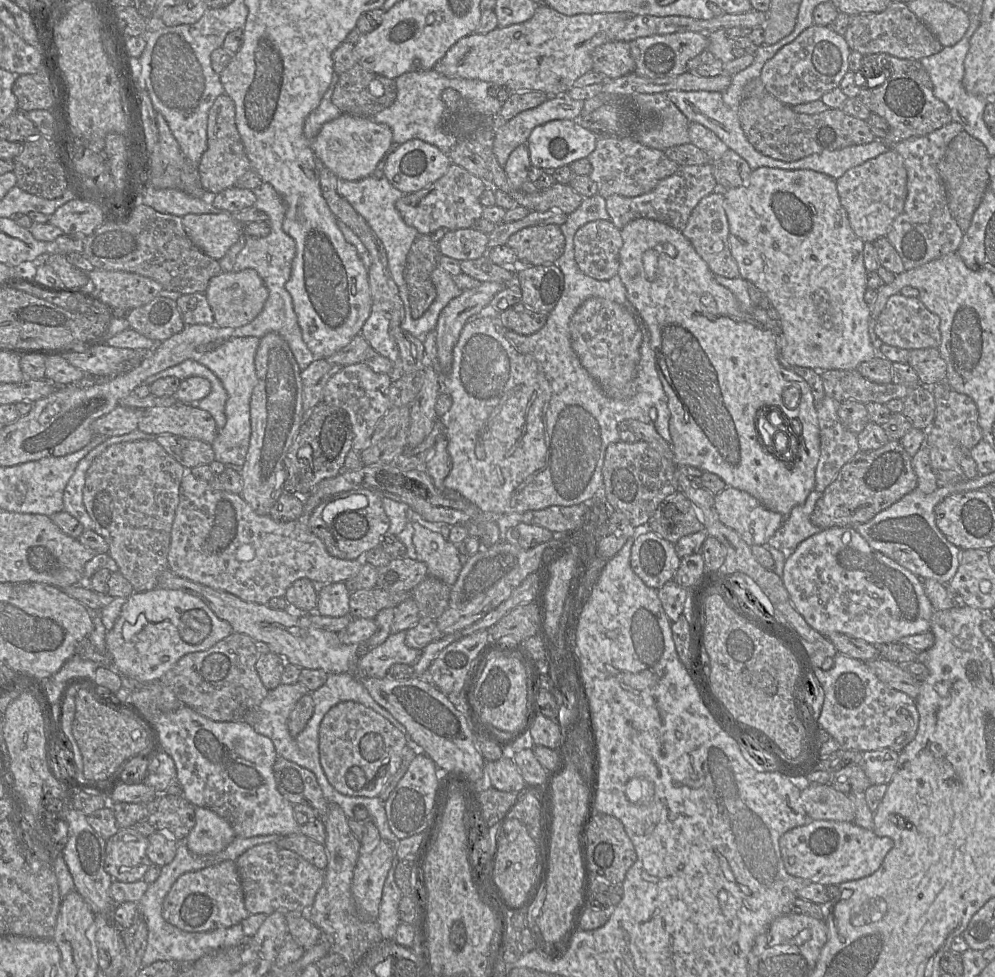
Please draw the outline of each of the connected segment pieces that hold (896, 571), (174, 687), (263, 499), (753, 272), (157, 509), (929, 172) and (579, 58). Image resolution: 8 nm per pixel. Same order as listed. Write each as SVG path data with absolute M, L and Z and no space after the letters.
M832 527L822 529L819 533L816 533L804 540L792 552L788 553L781 578L796 610L812 628L824 636L833 632L839 632L856 639L864 640L869 644L880 645L896 643L902 637L921 634L930 630L930 618L934 609L925 595L922 580L917 575L899 565L883 553L873 549L862 535L853 527Z
M234 632L208 650L184 655L159 681L168 686L183 705L210 720L243 721L269 692L255 667L260 654L252 638Z
M274 332L259 339L255 354L255 370L257 384L250 399L250 443L245 463L239 470L242 479L240 495L258 515L269 515L274 503L285 492L283 488L285 479L284 460L301 426L304 412L302 406L303 384L300 376L301 370L288 343Z
M762 166L751 171L745 185L724 191L724 210L729 224L729 247L731 255L738 265L739 277L759 288L779 314L778 358L784 367L805 367L816 371L856 370L858 365L873 360L878 355L868 332L870 307L864 301L868 273L863 257L865 242L851 228L847 212L839 199L836 180L826 174L809 169L786 170Z
M137 440L112 444L99 454L87 470L83 487L83 503L90 516L94 531L108 543L108 555L115 561L118 571L132 584L135 592L150 591L157 587L159 575L168 569L167 555L170 546L171 529L177 505L179 503L179 488L186 469L182 464L171 457L155 440Z
M951 121L925 136L901 141L891 148L904 160L907 197L902 213L895 218L886 237L901 257L905 270L957 253L962 242L964 233L951 215L946 187L937 170L948 144L962 130L960 123Z
M538 4L534 15L523 23L498 26L487 34L472 33L461 38L434 70L450 78L492 82L510 91L542 91L549 97L563 95L580 76L592 70L592 53L596 47L610 42L610 27L633 15L611 12L566 16Z

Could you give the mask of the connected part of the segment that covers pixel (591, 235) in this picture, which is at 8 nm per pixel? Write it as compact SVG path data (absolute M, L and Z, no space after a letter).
M610 220L588 222L574 236L575 261L584 274L609 280L617 275L622 245L621 232Z

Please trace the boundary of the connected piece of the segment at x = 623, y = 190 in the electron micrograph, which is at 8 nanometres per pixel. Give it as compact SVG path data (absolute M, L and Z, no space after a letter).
M598 136L596 147L587 159L592 166L588 176L597 184L598 195L605 198L615 194L634 197L647 193L679 168L663 151L647 147L633 137Z

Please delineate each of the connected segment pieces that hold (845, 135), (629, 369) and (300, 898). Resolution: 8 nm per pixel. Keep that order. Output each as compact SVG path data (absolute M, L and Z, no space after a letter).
M769 92L762 96L743 98L738 106L738 116L747 140L758 152L785 162L793 162L825 150L868 144L876 139L865 120L850 116L840 109L828 108L812 115L798 113Z
M589 298L571 317L569 331L571 347L581 365L607 396L625 400L636 393L643 332L631 307L604 298Z
M276 843L256 845L235 861L240 877L245 908L250 914L270 915L275 911L308 911L324 882L324 871L316 868L299 854Z

